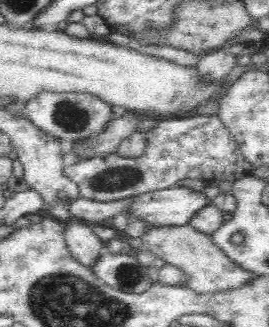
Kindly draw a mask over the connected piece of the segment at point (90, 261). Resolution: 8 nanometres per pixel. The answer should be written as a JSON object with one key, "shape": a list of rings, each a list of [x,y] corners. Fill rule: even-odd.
{"shape":[[[72,219],[65,223],[64,238],[71,256],[81,266],[89,267],[92,271],[101,255],[104,255],[105,249],[91,227],[91,225]]]}

